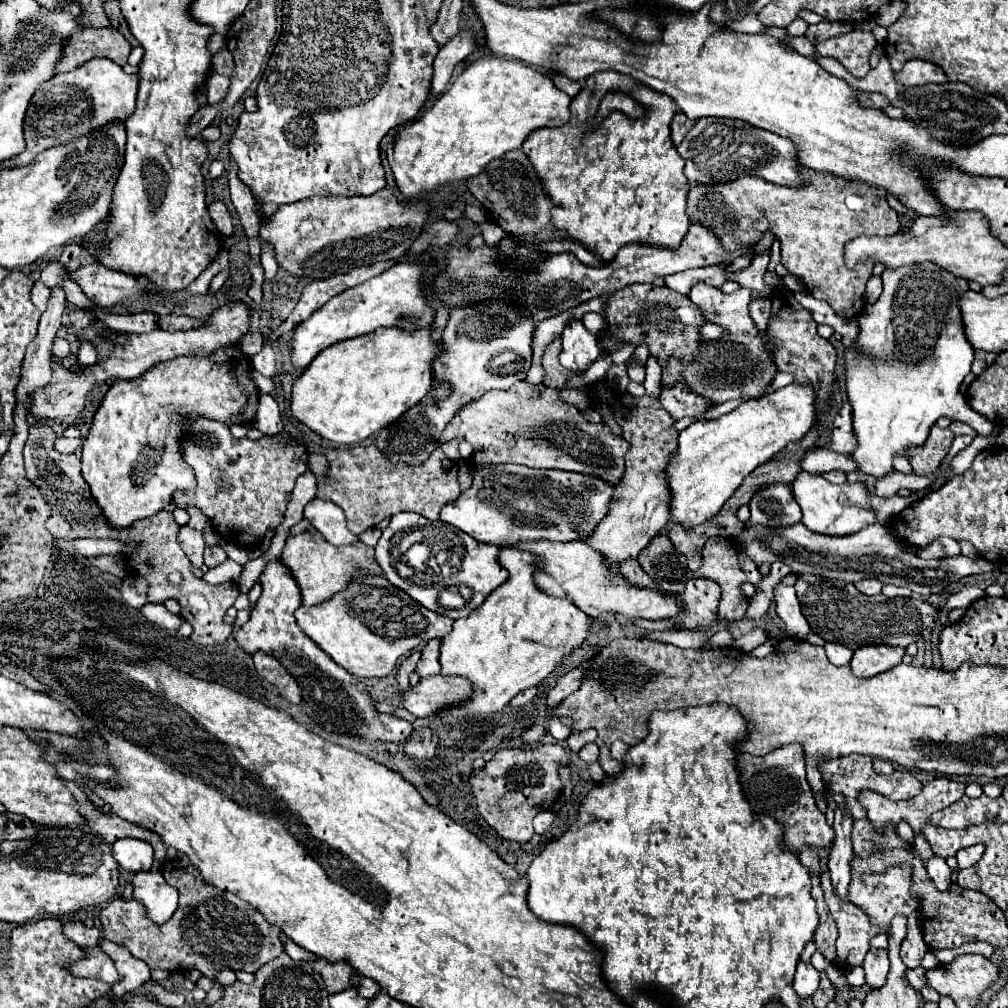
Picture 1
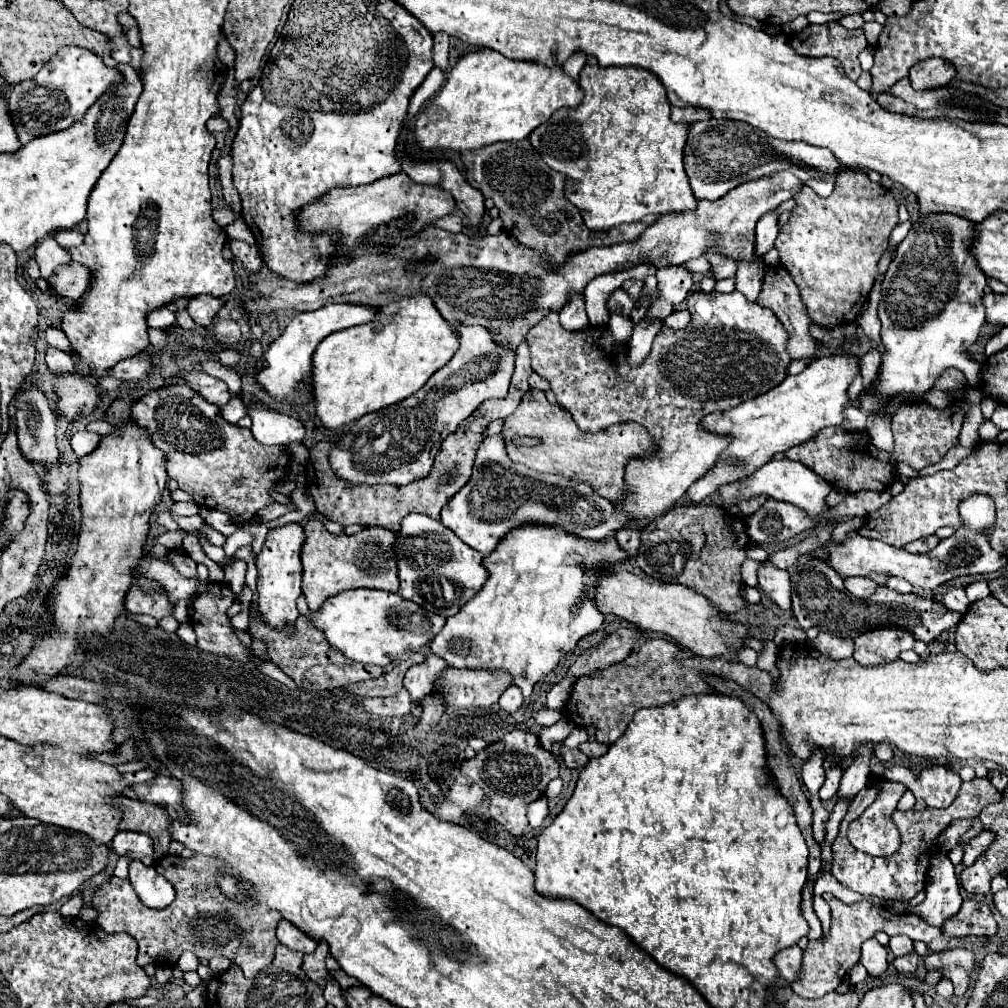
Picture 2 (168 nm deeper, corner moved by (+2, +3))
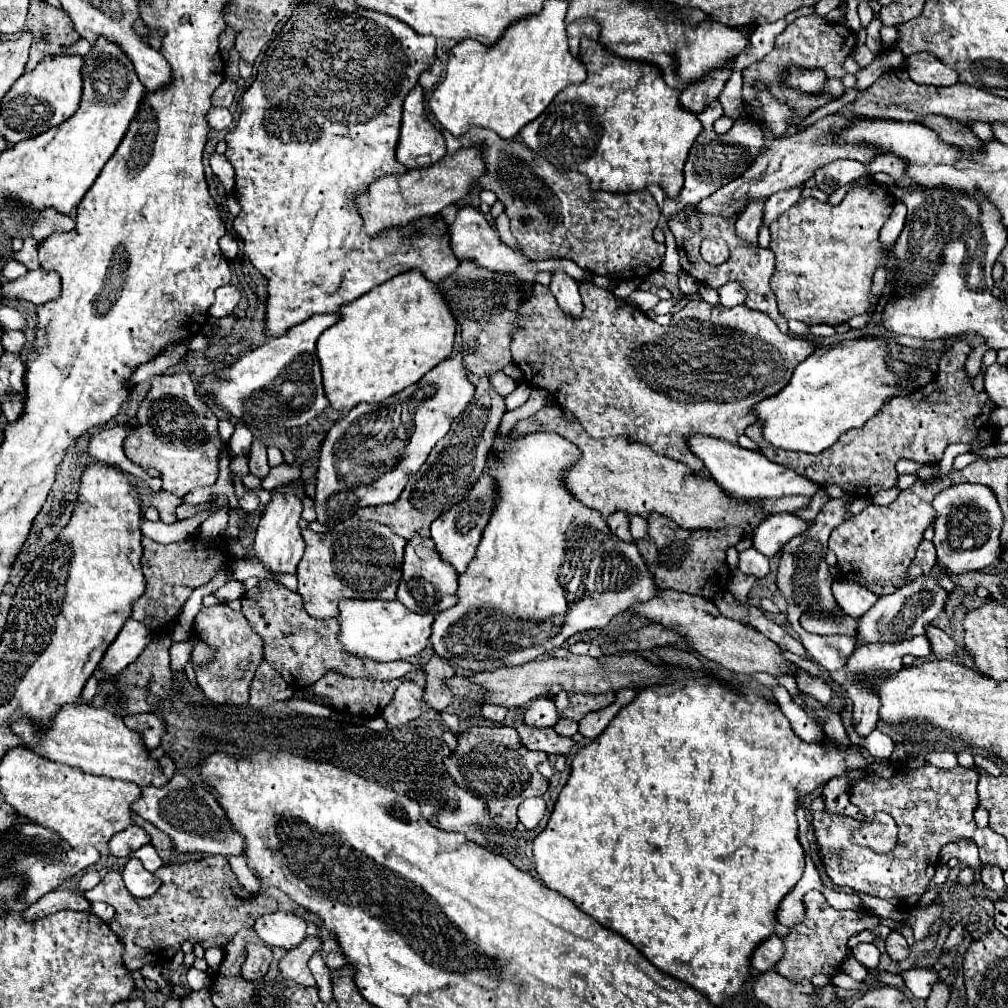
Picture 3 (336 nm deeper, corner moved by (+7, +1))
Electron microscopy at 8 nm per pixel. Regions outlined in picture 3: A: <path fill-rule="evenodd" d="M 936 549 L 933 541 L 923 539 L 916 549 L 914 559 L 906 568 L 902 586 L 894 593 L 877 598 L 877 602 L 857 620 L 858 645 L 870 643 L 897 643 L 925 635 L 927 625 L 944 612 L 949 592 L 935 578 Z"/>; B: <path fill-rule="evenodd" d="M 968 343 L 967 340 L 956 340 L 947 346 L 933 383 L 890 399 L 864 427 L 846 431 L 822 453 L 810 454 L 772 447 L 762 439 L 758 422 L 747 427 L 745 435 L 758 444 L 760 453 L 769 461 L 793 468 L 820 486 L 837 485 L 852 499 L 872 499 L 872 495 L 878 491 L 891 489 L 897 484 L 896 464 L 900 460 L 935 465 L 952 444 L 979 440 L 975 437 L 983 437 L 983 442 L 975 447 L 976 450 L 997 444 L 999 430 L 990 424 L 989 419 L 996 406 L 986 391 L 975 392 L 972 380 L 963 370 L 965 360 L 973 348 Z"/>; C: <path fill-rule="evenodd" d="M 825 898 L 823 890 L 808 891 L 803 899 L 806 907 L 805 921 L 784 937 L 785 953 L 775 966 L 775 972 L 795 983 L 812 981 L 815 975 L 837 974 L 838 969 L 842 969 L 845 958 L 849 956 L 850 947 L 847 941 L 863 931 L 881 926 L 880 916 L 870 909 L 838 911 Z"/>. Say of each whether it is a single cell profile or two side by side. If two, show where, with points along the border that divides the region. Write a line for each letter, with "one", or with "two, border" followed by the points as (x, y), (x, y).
A: two, border (933, 573), (917, 577), (902, 585)
B: one
C: one

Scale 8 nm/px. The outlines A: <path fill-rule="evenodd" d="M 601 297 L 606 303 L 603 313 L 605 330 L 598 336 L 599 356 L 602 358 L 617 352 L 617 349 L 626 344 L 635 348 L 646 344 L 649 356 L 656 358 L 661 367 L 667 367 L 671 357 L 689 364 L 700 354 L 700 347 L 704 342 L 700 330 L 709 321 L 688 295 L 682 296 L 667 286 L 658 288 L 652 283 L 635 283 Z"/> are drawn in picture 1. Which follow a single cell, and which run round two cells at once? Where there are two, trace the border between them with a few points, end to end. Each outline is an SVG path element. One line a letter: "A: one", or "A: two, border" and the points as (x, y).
A: one

